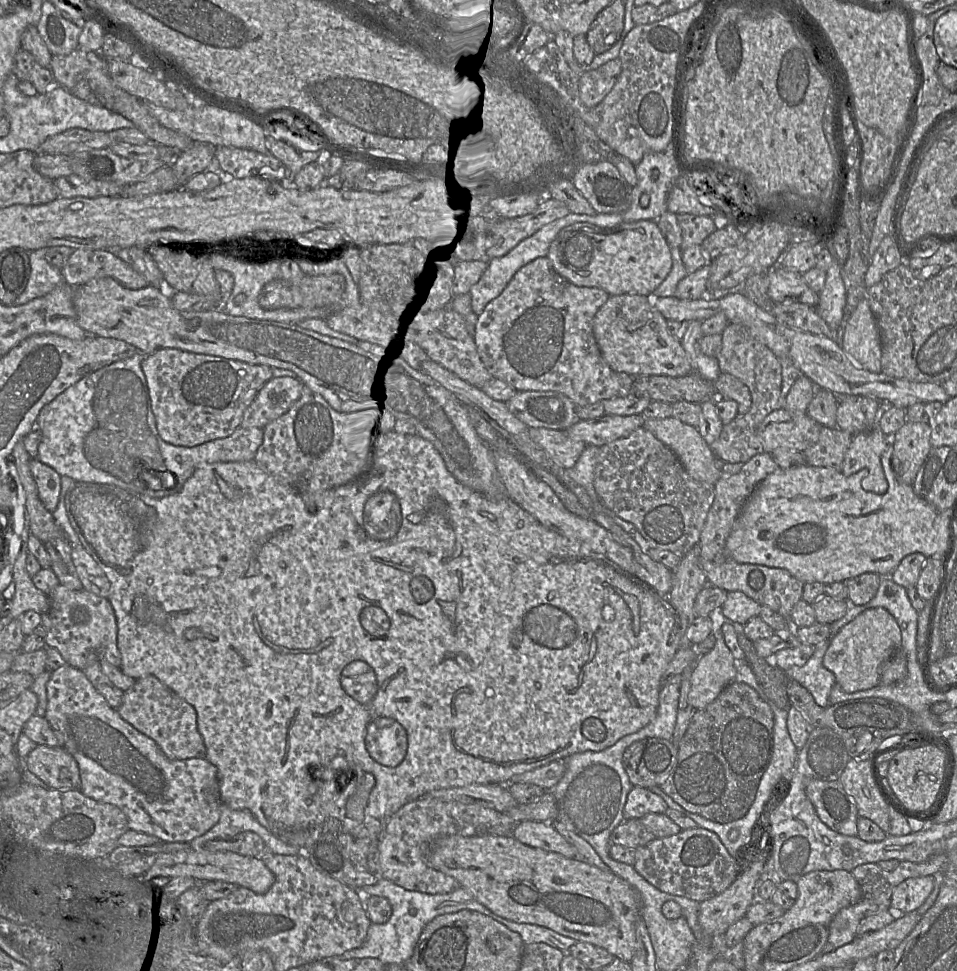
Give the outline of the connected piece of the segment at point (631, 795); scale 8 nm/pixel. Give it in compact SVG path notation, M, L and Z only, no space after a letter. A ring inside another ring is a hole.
M633 786L628 793L624 810L624 820L642 818L648 813L665 813L668 806L657 794L639 786Z

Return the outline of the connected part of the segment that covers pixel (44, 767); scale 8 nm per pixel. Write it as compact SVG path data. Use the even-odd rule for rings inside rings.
M37 745L24 760L24 767L50 789L79 790L78 764L74 757L62 747Z

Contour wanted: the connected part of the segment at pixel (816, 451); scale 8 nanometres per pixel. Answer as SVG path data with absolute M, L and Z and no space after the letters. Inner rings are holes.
M822 426L818 440L802 452L806 464L841 471L844 455L853 436L838 427L827 428Z

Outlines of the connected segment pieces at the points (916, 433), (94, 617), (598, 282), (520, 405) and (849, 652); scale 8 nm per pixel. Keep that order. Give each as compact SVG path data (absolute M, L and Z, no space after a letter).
M906 422L891 438L891 465L898 481L913 485L930 450L929 423Z
M59 584L48 595L50 608L42 616L41 627L45 631L45 645L56 649L66 664L83 670L90 652L96 652L98 660L104 657L114 667L120 668L121 654L117 647L117 622L107 598L85 589L71 590Z
M641 220L602 228L590 223L575 223L563 228L548 252L554 269L580 287L595 287L610 296L637 294L650 296L672 269L669 243L654 221Z
M555 391L517 392L507 405L510 412L529 428L567 430L580 421L577 405Z
M883 607L869 608L843 626L832 638L823 665L836 677L846 693L868 690L880 684L883 665L901 648L901 631L896 619Z

